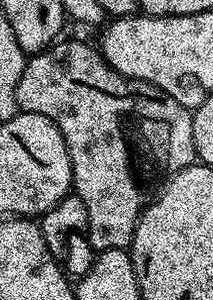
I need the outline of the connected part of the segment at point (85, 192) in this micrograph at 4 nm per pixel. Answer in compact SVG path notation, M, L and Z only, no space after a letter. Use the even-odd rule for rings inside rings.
M60 41L51 49L33 54L25 62L16 86L16 105L20 111L50 117L62 133L70 153L72 191L86 205L86 238L99 253L106 249L131 248L136 223L158 188L184 167L197 162L194 149L192 111L182 106L153 83L125 79L109 65L95 46Z

